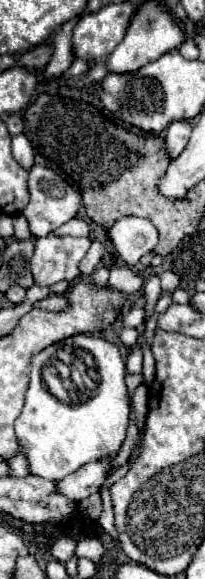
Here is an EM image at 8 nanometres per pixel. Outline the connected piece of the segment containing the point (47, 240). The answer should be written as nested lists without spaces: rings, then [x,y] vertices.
[[[50,232],[38,238],[34,256],[30,260],[36,286],[52,286],[56,282],[74,282],[80,274],[80,260],[90,248],[90,238],[58,236]]]

